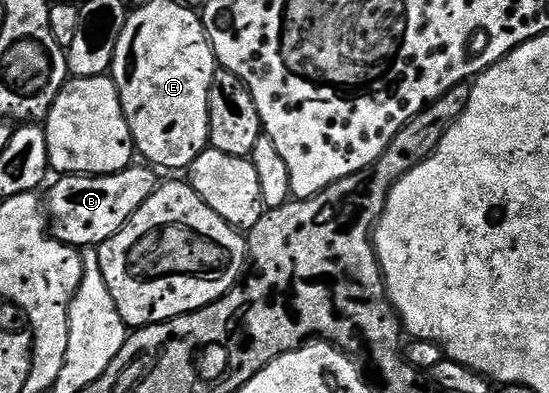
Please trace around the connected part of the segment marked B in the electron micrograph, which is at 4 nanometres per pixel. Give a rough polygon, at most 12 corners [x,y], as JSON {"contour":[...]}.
{"contour":[[145,164],[59,176],[44,197],[54,240],[112,239],[159,187]]}

